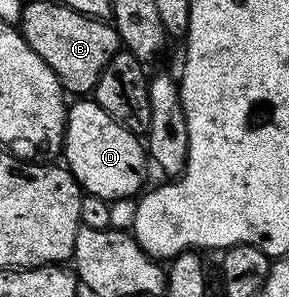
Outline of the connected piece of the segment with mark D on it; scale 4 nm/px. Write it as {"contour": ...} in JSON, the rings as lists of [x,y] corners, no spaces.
{"contour":[[[96,100],[74,101],[77,102],[74,105],[72,102],[67,109],[63,146],[63,161],[73,178],[85,193],[102,197],[110,203],[140,194],[147,166],[147,149],[142,138],[111,119]]]}

